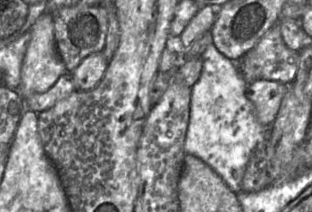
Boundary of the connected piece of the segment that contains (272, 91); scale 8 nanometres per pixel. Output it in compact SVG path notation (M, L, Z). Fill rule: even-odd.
M256 80L246 88L246 96L253 105L258 122L270 127L291 85L271 80Z

